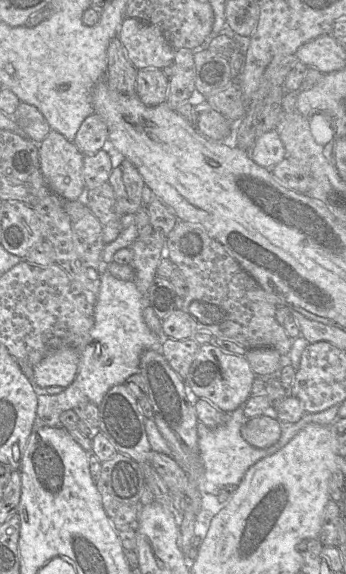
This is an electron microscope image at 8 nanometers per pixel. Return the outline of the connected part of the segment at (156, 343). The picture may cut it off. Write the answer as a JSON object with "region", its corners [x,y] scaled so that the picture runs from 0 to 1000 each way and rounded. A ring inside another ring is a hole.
{"region":[[[309,469],[301,472],[275,528],[275,561],[260,578],[260,598],[234,610],[223,653],[176,685],[110,690],[98,747],[176,742],[176,720],[211,714],[237,700],[260,699],[286,707],[318,676],[358,669],[373,655],[402,650],[405,622],[419,610],[465,613],[474,589],[442,580],[422,566],[413,554],[422,531],[425,517],[399,505],[387,490],[347,488]],[[277,599],[292,606],[286,622],[275,620]]]}

